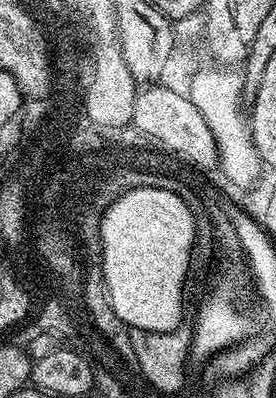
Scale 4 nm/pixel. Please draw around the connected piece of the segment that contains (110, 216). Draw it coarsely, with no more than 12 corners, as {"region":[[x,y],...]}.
{"region":[[128,190],[104,212],[102,283],[120,325],[184,319],[196,217]]}

